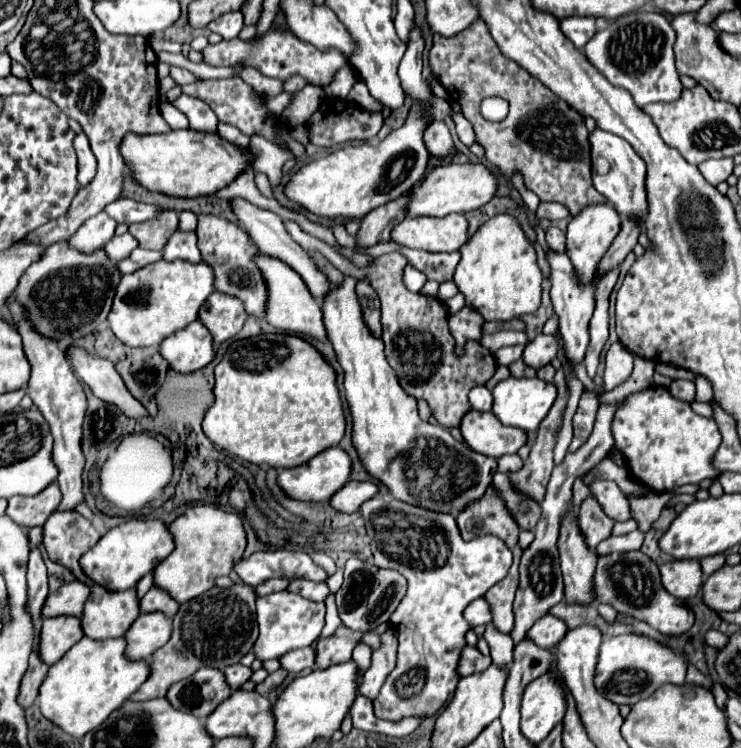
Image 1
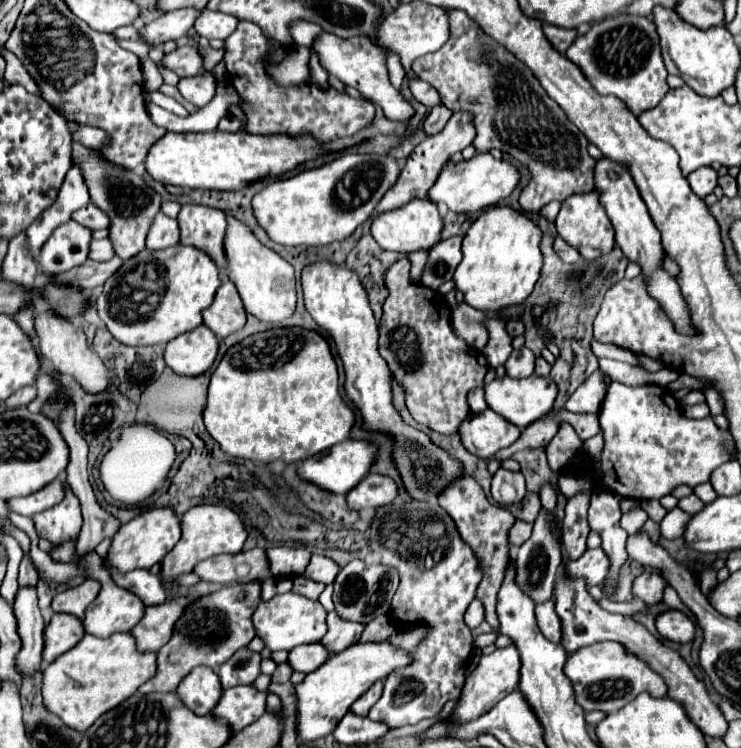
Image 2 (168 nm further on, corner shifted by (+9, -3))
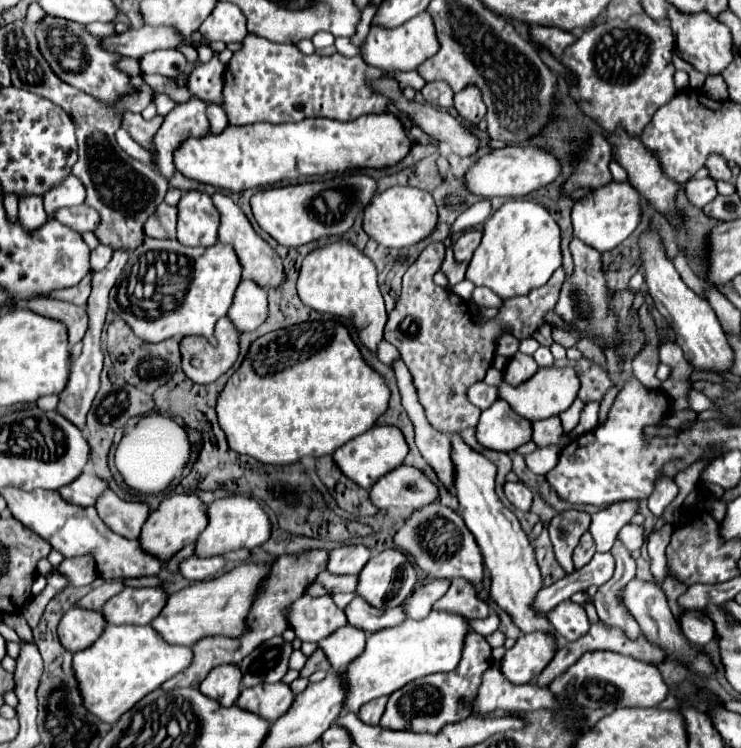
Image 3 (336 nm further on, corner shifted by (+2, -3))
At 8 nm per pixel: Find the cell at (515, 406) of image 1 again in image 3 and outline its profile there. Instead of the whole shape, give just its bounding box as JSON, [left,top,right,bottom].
[484,367,580,421]

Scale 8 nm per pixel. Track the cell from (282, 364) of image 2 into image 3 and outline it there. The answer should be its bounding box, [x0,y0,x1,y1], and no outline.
[216,319,390,465]

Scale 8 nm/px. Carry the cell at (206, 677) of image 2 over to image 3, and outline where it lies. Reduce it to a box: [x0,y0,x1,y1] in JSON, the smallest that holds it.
[198,665,242,707]

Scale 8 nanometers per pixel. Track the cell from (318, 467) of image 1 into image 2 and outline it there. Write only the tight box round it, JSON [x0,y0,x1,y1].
[299,439,377,493]

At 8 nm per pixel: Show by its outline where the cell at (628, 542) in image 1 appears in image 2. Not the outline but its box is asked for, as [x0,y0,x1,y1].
[565,547,609,585]

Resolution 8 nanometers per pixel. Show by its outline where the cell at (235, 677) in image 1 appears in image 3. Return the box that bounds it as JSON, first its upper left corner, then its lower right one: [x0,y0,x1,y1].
[242,637,292,687]

